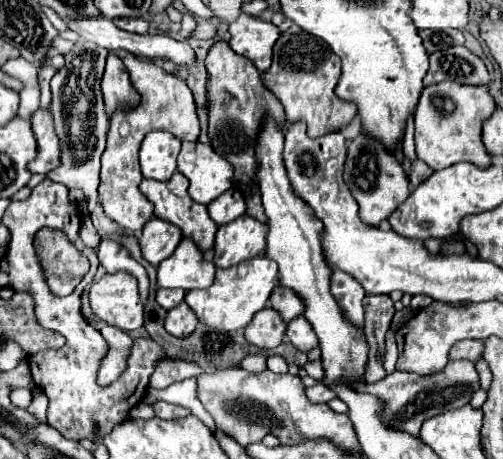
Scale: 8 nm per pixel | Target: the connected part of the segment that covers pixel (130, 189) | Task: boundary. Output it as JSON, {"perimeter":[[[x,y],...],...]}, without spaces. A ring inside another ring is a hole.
{"perimeter":[[[116,51],[120,59],[124,61],[130,83],[138,91],[140,101],[132,109],[116,109],[110,117],[110,129],[108,129],[108,143],[106,151],[102,153],[102,169],[100,169],[100,185],[98,185],[98,201],[104,209],[104,213],[114,219],[118,225],[126,229],[142,229],[148,219],[152,219],[152,205],[148,199],[140,193],[138,185],[142,181],[140,165],[138,165],[138,149],[146,133],[164,129],[176,135],[180,141],[196,141],[200,135],[200,123],[196,117],[196,105],[192,91],[188,85],[172,75],[160,69],[158,65],[138,59],[136,55],[128,51]]]}

